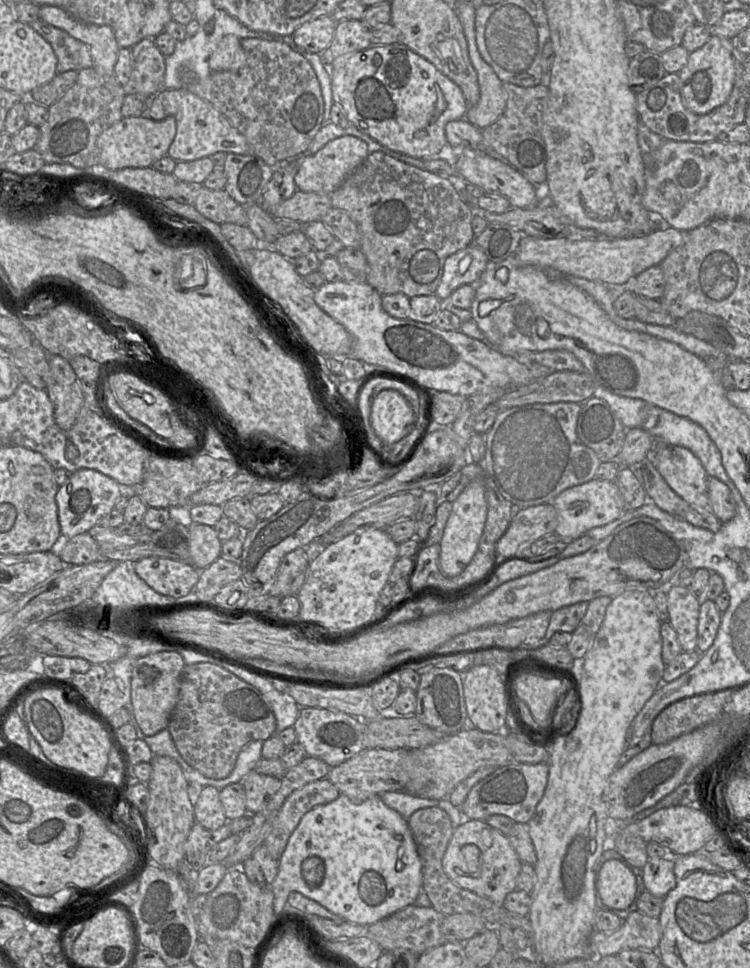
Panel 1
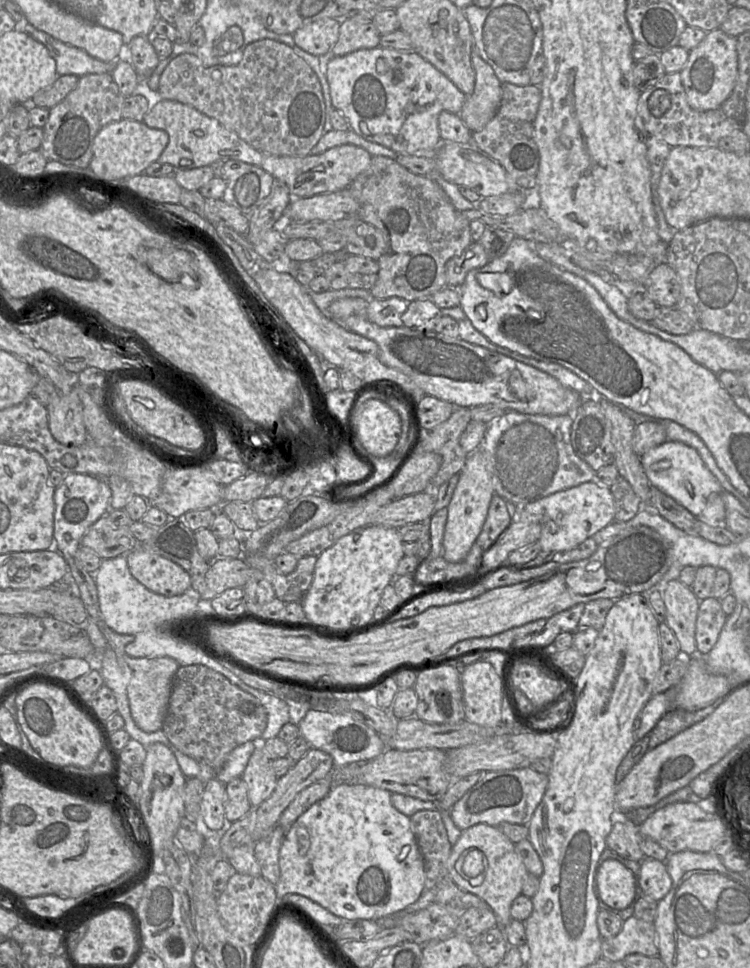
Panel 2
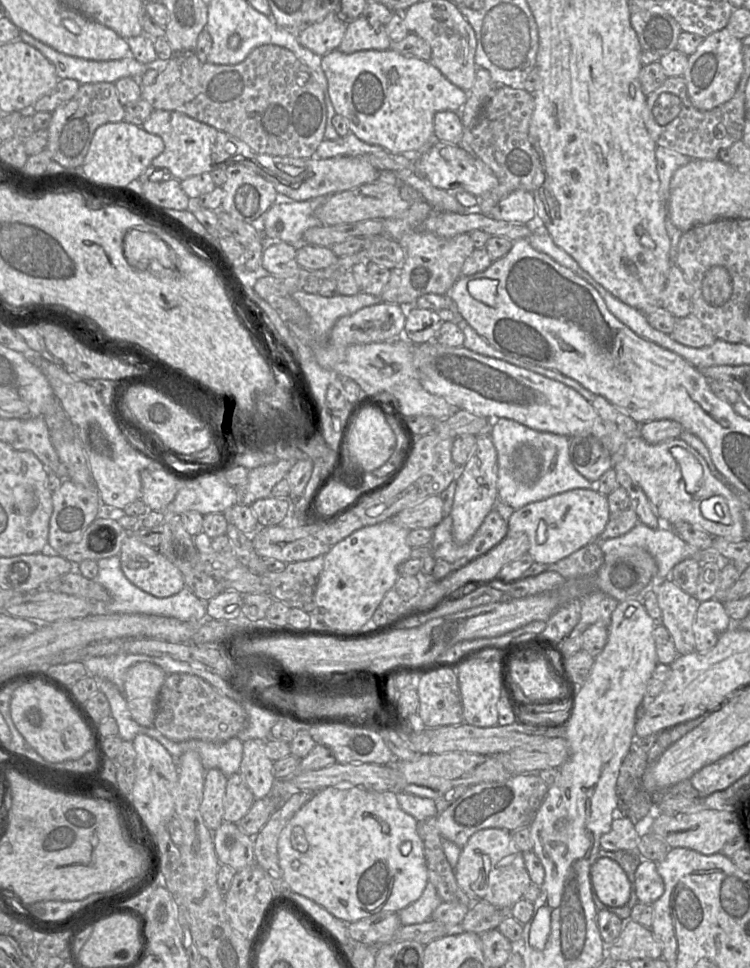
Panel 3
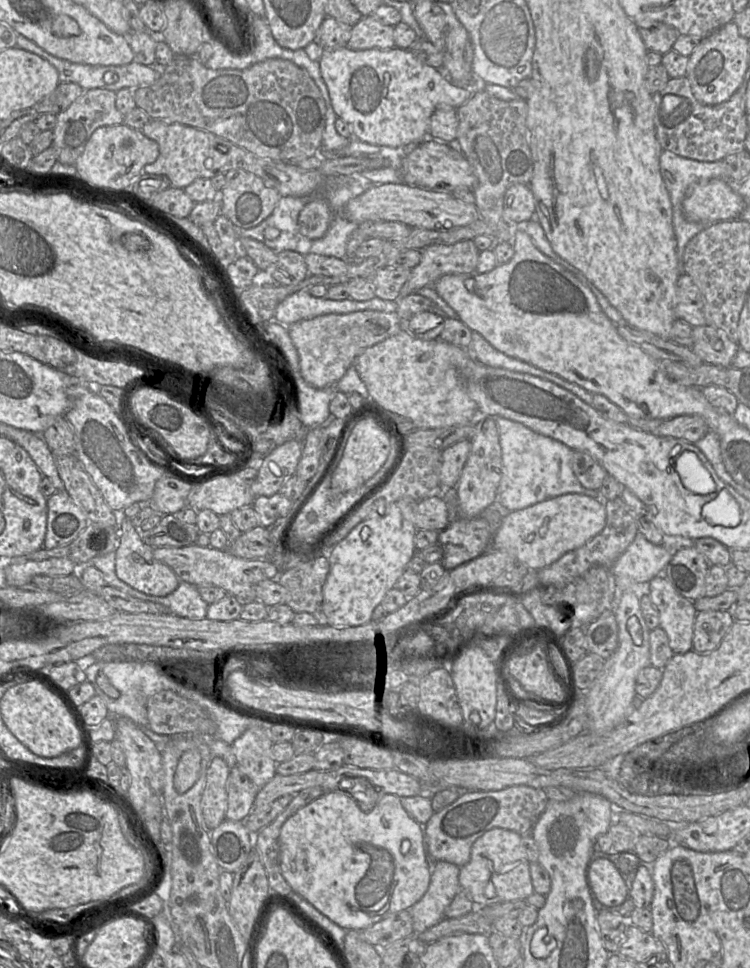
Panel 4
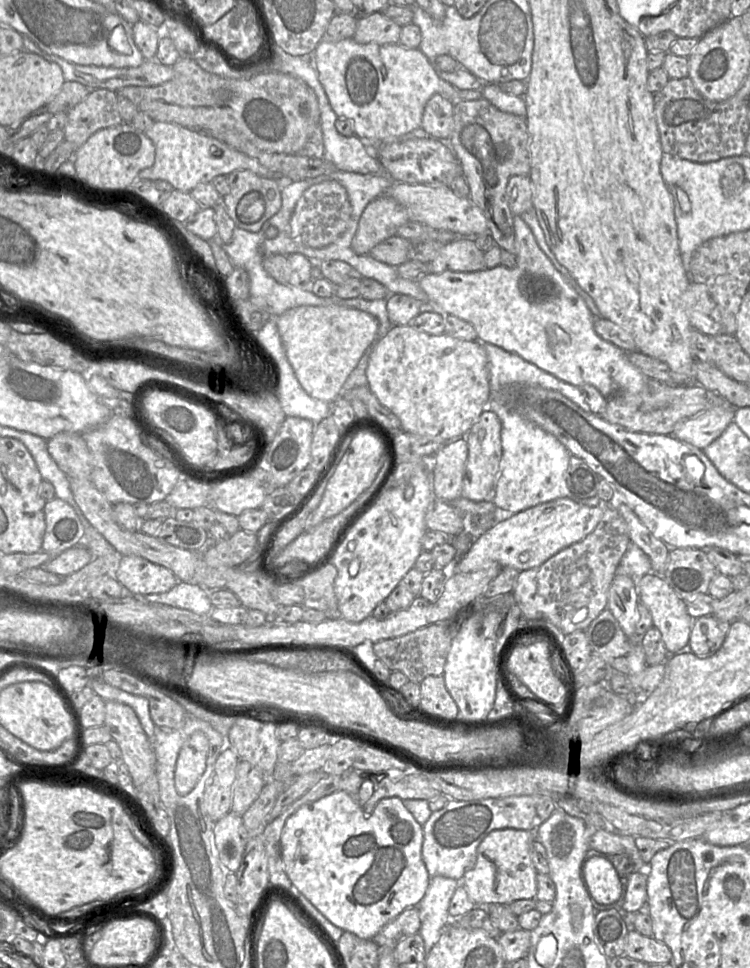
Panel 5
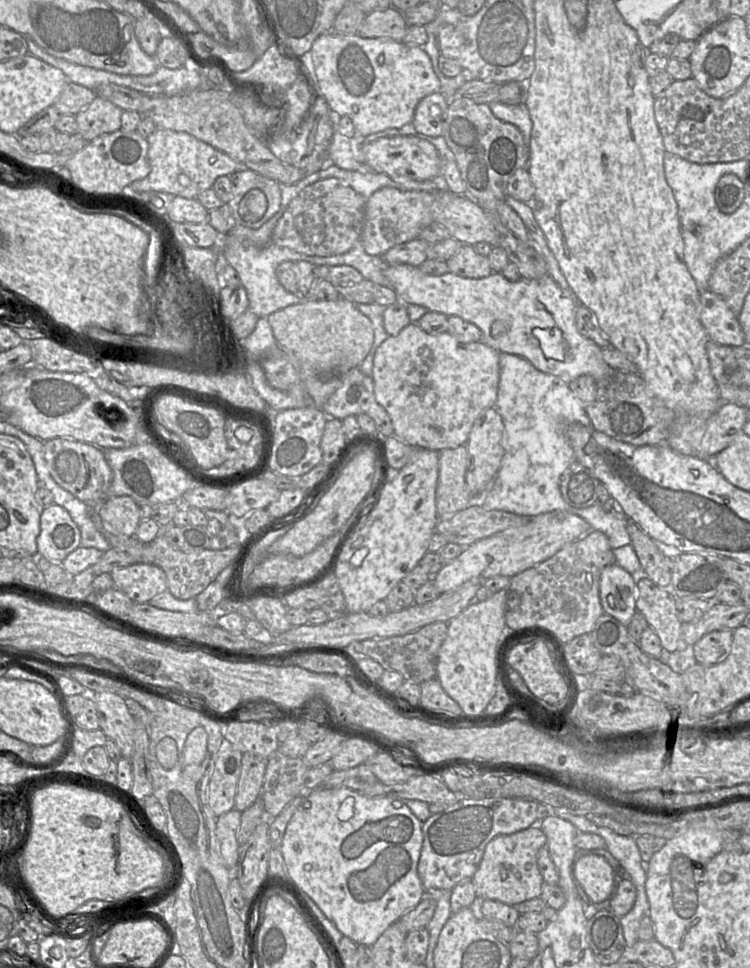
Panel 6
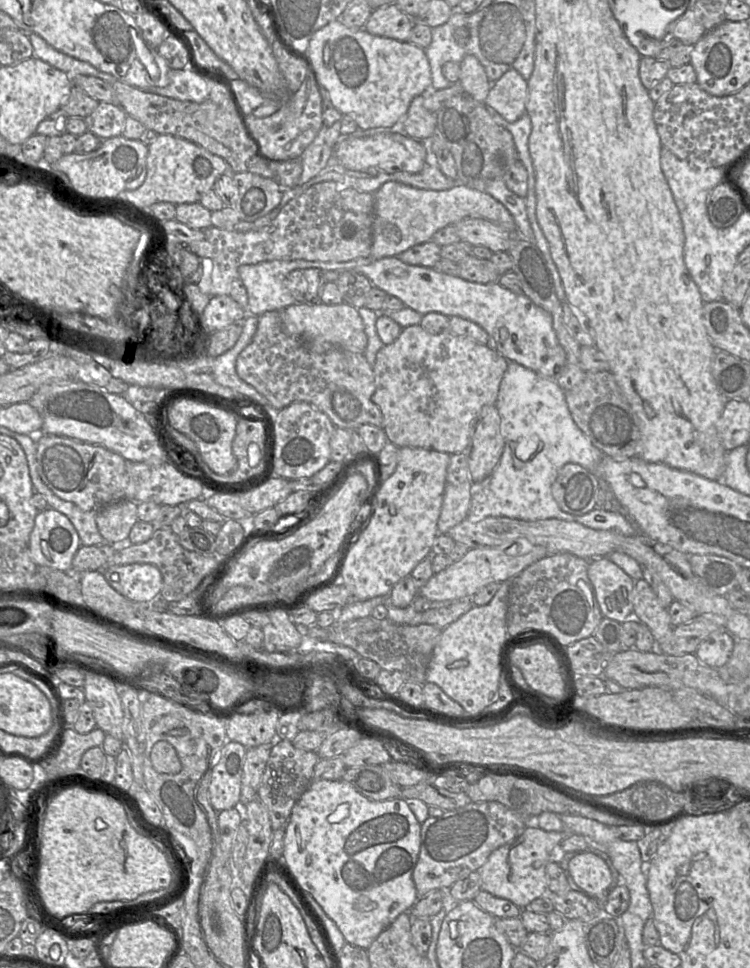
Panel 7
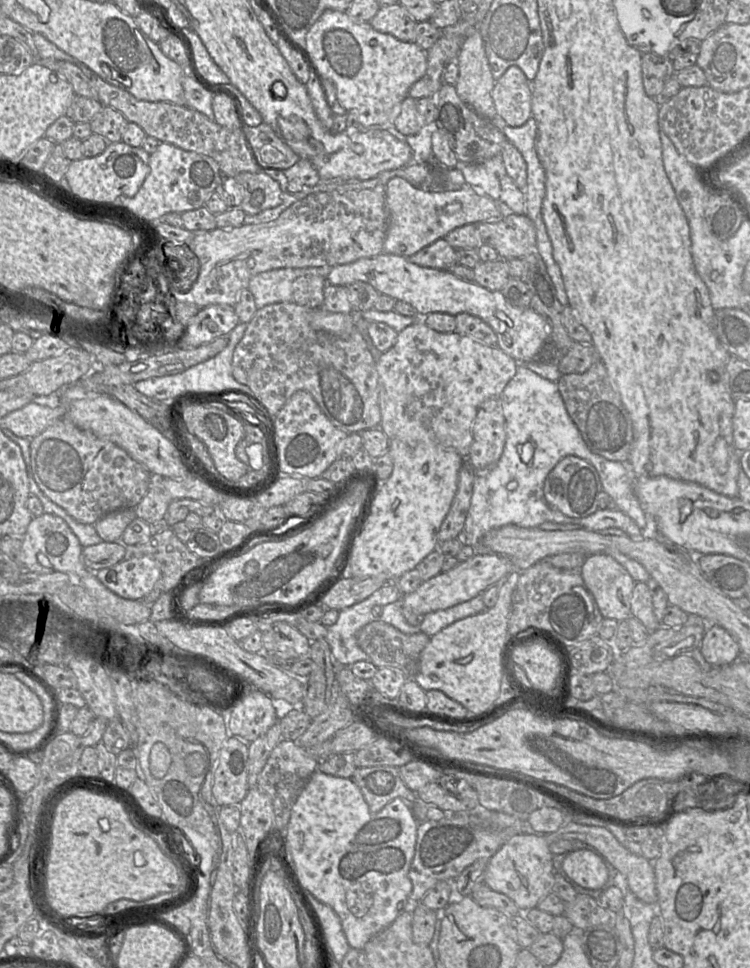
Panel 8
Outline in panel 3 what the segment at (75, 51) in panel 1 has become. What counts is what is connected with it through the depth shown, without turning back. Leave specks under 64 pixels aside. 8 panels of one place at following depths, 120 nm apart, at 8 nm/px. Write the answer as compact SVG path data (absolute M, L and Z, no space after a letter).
M25 31L19 32L19 39L38 49L55 66L59 79L74 79L80 85L115 83L123 77L139 79L146 71L146 64L140 63L130 54L119 60L96 61L60 53Z

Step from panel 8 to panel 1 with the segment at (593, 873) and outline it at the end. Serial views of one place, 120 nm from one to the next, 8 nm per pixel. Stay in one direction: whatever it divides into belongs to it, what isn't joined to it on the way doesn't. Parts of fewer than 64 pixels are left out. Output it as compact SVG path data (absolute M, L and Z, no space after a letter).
M609 859L598 869L596 890L603 901L603 910L628 909L636 896L636 876L625 863Z

